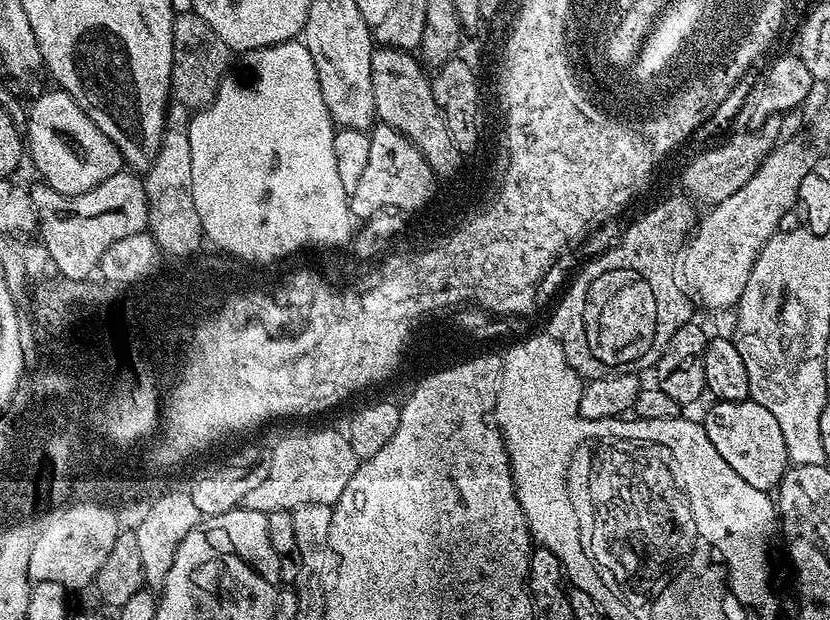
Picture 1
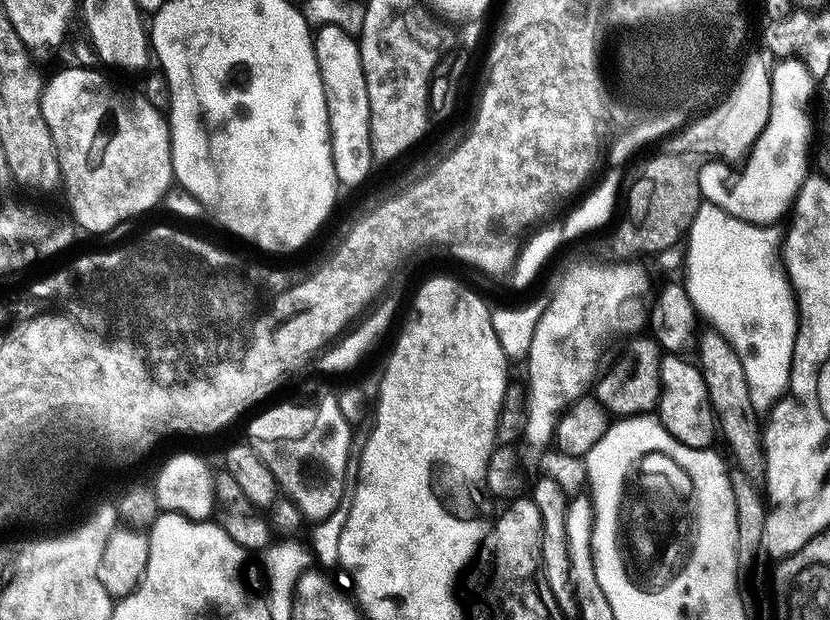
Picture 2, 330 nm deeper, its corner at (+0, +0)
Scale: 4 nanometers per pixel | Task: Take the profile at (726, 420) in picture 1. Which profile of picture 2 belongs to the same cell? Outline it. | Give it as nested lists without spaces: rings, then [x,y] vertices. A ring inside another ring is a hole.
[[[664,354],[660,357],[660,402],[658,419],[660,425],[691,448],[712,448],[718,440],[716,415],[712,412],[710,398],[706,394],[706,382],[699,367],[680,354]]]

